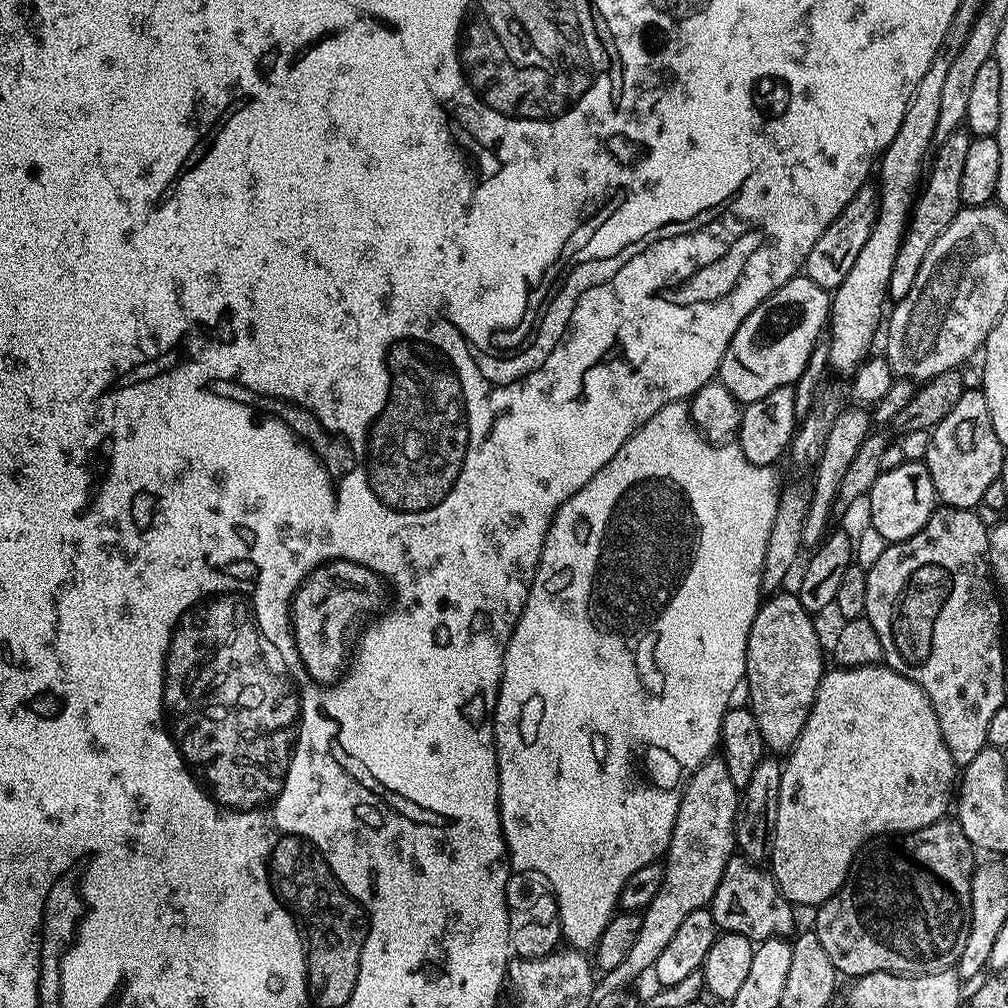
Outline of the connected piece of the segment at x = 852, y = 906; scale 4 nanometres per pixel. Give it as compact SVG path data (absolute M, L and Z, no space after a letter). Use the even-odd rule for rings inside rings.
M945 818L935 820L930 826L922 826L913 832L902 832L899 834L881 834L873 836L861 844L852 859L852 865L848 867L848 877L844 885L836 895L830 897L815 909L816 925L814 931L816 937L822 942L822 950L830 954L830 962L836 967L837 973L848 975L848 978L865 976L871 972L899 972L901 974L923 974L926 972L938 972L945 967L948 959L957 955L962 944L962 937L969 927L969 908L971 906L971 880L974 871L972 864L972 852L974 846L966 838L959 823L955 819Z

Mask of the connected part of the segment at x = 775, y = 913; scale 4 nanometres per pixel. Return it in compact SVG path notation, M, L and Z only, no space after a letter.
M734 854L726 862L712 899L710 911L717 929L721 933L733 932L742 934L753 942L784 938L792 928L793 905L784 899L776 881L767 871L755 868L748 860L743 860L740 854Z

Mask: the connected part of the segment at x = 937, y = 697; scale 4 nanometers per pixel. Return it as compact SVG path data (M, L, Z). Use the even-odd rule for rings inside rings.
M940 506L933 511L932 517L926 522L926 526L918 534L914 534L908 540L898 540L889 543L884 549L882 558L878 558L878 562L874 562L871 568L867 569L868 581L866 582L866 606L864 607L864 616L874 626L874 630L878 634L878 642L882 642L882 650L884 655L882 657L883 663L887 667L894 669L895 672L900 672L903 676L910 678L923 692L926 698L930 698L930 702L934 706L934 714L938 718L938 726L942 730L942 738L946 742L946 746L952 755L952 761L958 766L963 766L971 762L974 754L981 752L988 744L988 726L990 718L1002 707L1005 707L1006 700L1004 700L1004 648L1000 645L1000 600L996 597L997 589L994 587L993 577L990 575L990 560L988 557L988 533L990 531L989 525L983 524L980 521L979 511L969 510L967 508L949 508L947 506ZM932 562L940 562L942 566L946 566L954 580L952 580L952 594L946 602L944 614L942 616L958 616L954 618L952 624L938 624L938 642L932 654ZM960 608L958 614L952 614L950 610Z

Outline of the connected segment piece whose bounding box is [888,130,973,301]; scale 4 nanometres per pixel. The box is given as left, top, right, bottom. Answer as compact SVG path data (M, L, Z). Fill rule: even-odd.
M957 130L951 132L945 140L939 141L940 149L931 153L930 163L926 168L926 179L912 205L904 241L898 250L898 258L894 258L894 270L890 270L888 296L893 301L900 300L910 292L910 286L914 286L914 278L918 278L918 270L930 246L934 246L934 242L948 229L950 222L954 222L954 218L960 212L962 165L966 162L966 150L970 150L972 141L973 137L967 131Z

